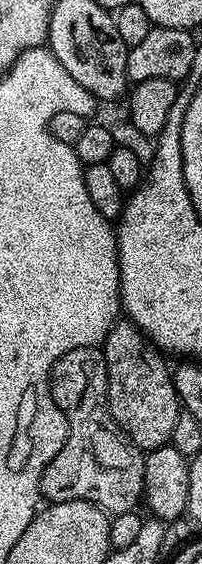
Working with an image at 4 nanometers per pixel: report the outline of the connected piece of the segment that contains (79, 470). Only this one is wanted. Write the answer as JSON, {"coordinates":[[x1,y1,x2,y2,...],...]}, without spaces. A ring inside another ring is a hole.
{"coordinates":[[91,344,90,346,78,346,78,350,66,350,66,354,62,354,62,358,58,358,58,362,54,362,52,367,52,397,58,406,58,410,64,412,64,416,68,419,68,437,62,446,62,450,58,450,58,454,54,454,54,458,50,458,50,462,46,466,46,470,42,470,40,475,40,495,48,504,57,504,58,502,70,502,71,500,85,500,91,504,96,504,109,514,117,512,130,512,141,503,144,495,144,458,145,453,137,448,136,443,125,434,122,429,116,425,114,418,110,414,110,406,108,405,108,375,106,374,106,358,104,357,103,347]]}

